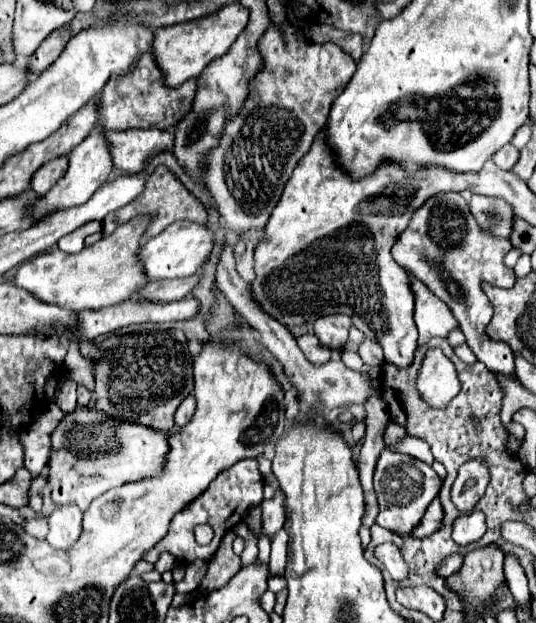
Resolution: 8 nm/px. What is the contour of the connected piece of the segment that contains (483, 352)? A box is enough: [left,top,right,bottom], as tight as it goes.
[392,192,516,374]

